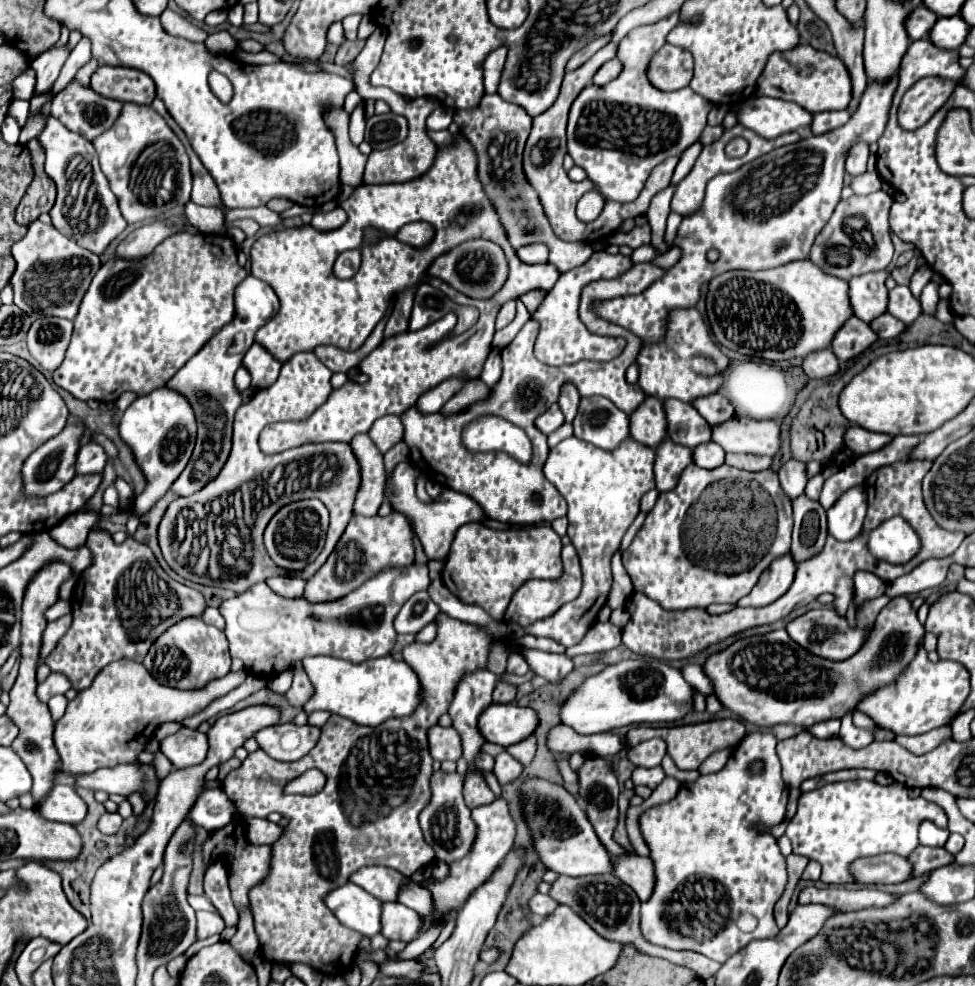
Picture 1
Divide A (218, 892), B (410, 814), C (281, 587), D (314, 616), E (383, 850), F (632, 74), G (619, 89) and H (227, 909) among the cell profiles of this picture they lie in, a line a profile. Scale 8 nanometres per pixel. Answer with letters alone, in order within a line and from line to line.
A H
B E
C
D
F G

